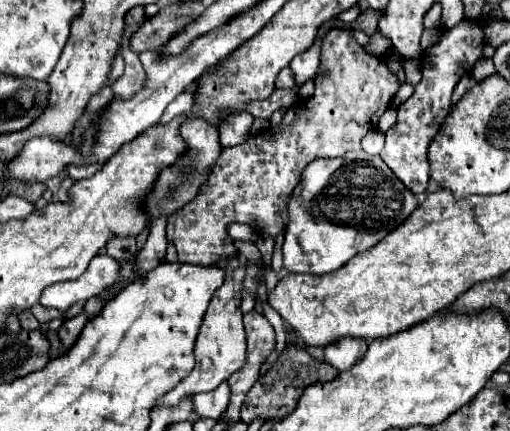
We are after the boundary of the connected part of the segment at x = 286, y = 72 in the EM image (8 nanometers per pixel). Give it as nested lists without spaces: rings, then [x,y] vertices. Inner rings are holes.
[[[285,67],[283,71],[279,71],[277,75],[277,81],[275,81],[275,87],[277,89],[293,89],[297,83],[295,83],[295,75],[291,71],[291,67]]]

